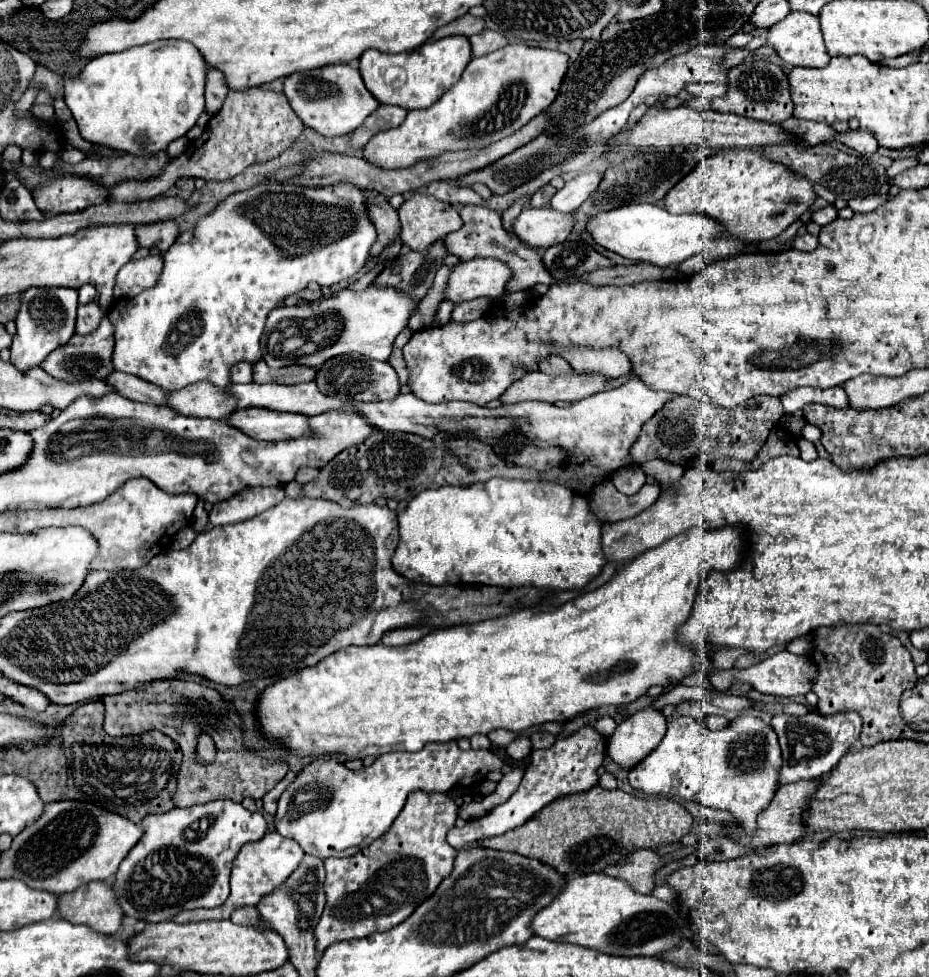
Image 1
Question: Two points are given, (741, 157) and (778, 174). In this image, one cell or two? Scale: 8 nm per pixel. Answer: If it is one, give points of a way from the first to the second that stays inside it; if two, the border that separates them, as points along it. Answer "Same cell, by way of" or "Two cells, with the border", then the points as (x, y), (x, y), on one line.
Same cell, by way of (756, 158), (769, 174)

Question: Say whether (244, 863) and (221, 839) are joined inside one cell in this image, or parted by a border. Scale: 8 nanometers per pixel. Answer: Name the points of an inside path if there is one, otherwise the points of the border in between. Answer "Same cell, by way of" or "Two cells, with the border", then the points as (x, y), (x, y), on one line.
Two cells, with the border (181, 912), (222, 906), (230, 894), (230, 877), (237, 854), (239, 854), (243, 846), (262, 840), (268, 831)

